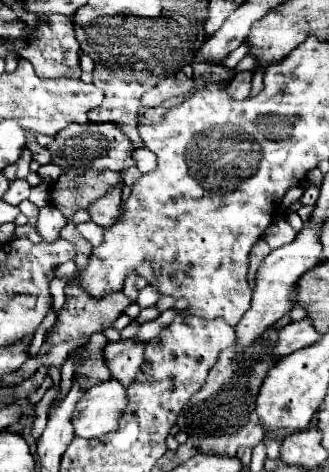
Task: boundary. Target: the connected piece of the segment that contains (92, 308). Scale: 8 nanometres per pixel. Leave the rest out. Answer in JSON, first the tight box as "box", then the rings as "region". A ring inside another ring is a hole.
{"box":[35,283,129,369],"region":[[[69,283],[65,287],[65,295],[67,295],[67,301],[63,305],[63,309],[59,311],[59,317],[57,317],[57,323],[53,327],[53,333],[51,337],[45,339],[35,363],[43,365],[43,367],[57,367],[61,369],[61,365],[79,349],[83,347],[89,337],[97,331],[105,331],[107,327],[113,325],[113,321],[123,313],[123,309],[129,305],[129,299],[123,295],[123,293],[113,293],[101,301],[95,301],[95,299],[89,299],[85,297],[85,293],[81,291],[79,285],[75,283]]]}

